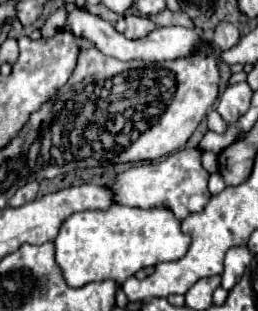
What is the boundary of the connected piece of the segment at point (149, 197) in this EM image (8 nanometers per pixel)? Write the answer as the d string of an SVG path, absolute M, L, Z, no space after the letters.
M180 149L162 161L130 167L124 173L118 173L112 179L112 183L104 187L112 191L112 201L118 205L140 207L140 209L166 207L174 213L178 221L184 221L188 215L200 213L210 201L210 191L208 191L210 175L200 165L200 157L202 153L198 149Z

